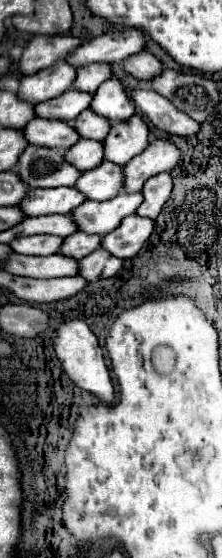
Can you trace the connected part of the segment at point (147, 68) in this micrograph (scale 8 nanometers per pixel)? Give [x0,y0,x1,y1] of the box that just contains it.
[124,52,164,80]

